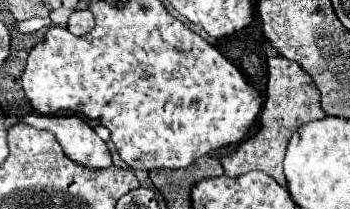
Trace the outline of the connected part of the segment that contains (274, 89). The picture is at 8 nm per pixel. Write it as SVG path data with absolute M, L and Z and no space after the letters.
M284 56L268 58L268 88L266 88L266 104L260 116L260 130L256 136L248 138L244 144L240 144L232 154L224 156L220 162L224 166L224 174L236 178L240 174L260 170L268 176L272 176L276 182L286 188L286 176L282 172L282 160L286 152L286 144L302 124L310 120L320 120L324 118L324 110L320 108L320 92L314 86L312 78L292 60Z

